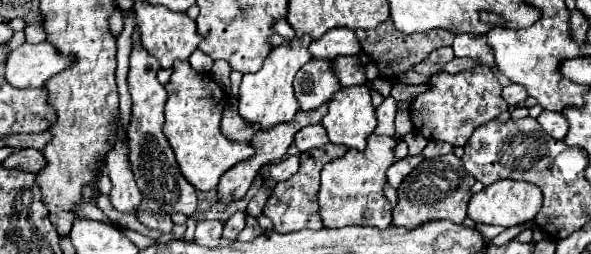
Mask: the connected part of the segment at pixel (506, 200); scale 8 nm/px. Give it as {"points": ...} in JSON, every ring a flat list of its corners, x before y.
{"points":[[502,179,484,187,480,193,472,195,472,201,468,205,468,217,472,217,476,223,514,227,532,221,538,215,540,207,542,207,542,191,536,185,526,181]]}

